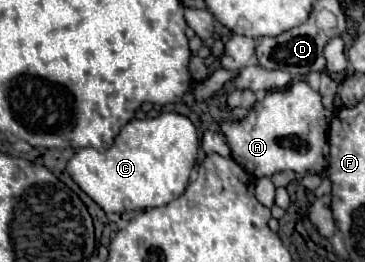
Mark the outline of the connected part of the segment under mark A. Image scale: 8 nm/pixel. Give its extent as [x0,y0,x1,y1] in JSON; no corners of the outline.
[221,80,331,176]

